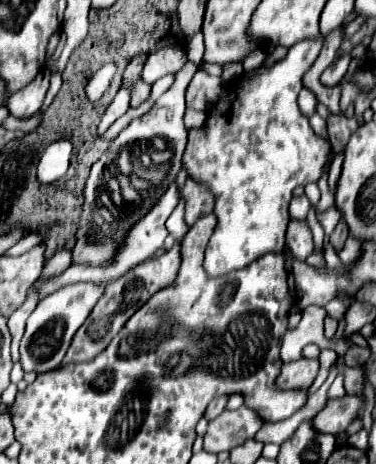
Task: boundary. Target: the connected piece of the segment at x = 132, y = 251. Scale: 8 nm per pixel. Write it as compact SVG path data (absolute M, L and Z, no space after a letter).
M173 183L173 185L167 189L167 193L151 207L151 211L129 231L129 235L127 235L127 239L125 239L125 243L123 243L123 249L121 249L121 253L117 255L117 259L115 259L115 263L113 263L111 267L99 269L99 267L91 267L91 265L71 265L63 275L59 275L59 277L55 277L55 279L49 279L49 281L45 281L45 283L35 283L35 285L41 289L41 297L45 297L45 295L57 291L57 287L63 287L63 285L69 285L69 283L79 283L79 281L95 281L95 283L103 283L103 281L105 281L105 283L109 283L109 281L115 281L117 277L125 275L131 267L135 267L135 265L139 265L141 261L149 259L157 249L163 247L163 241L165 241L165 237L169 235L167 229L165 229L165 221L167 221L167 217L173 213L173 209L175 209L177 203L179 203L179 193L177 193L177 187L175 187L175 183Z

